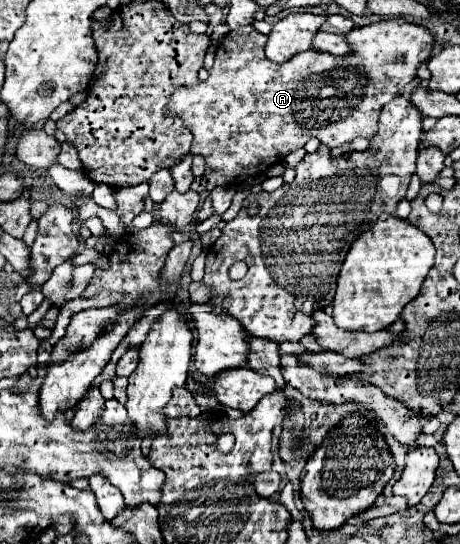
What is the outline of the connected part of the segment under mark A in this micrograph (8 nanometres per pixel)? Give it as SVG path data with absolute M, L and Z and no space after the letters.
M393 17L393 19L381 19L377 23L371 23L367 27L355 27L353 31L347 33L347 43L351 45L353 53L351 55L343 55L343 57L335 57L331 53L321 53L321 51L303 51L299 55L295 55L293 59L281 63L281 65L275 65L273 61L269 61L265 57L265 44L267 41L266 35L261 35L259 31L253 29L253 25L245 25L245 27L239 27L235 31L229 31L225 35L225 39L219 43L217 47L217 53L215 53L215 63L213 67L209 69L209 79L207 81L201 81L199 85L187 89L187 87L181 87L177 89L173 95L171 95L171 101L169 101L169 109L175 111L183 121L185 125L189 127L189 131L193 133L193 147L191 147L191 153L193 155L201 155L205 159L205 173L203 177L207 179L207 191L215 189L217 185L241 185L245 181L245 177L249 175L257 175L257 173L263 173L265 169L269 169L271 165L277 165L285 155L289 155L291 151L297 151L301 147L305 147L305 143L311 139L311 137L317 137L323 145L327 147L339 147L339 145L345 145L349 141L353 141L355 137L367 137L371 139L375 133L377 133L377 119L379 119L379 113L381 113L381 107L385 103L389 103L393 97L401 95L403 93L403 87L417 75L417 67L425 61L429 61L429 57L433 55L433 47L435 47L435 37L431 31L427 31L425 27L417 25L417 23L411 23L407 21L405 17Z

